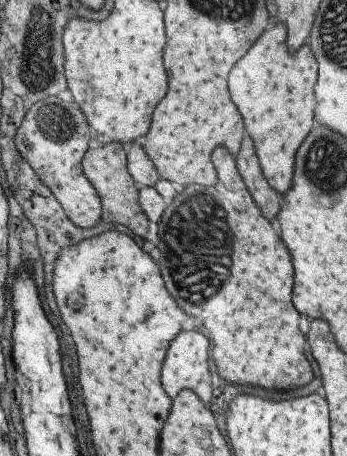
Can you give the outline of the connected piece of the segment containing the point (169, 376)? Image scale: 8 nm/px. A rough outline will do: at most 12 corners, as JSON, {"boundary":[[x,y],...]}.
{"boundary":[[180,331],[159,379],[173,399],[182,389],[213,406],[208,340]]}

